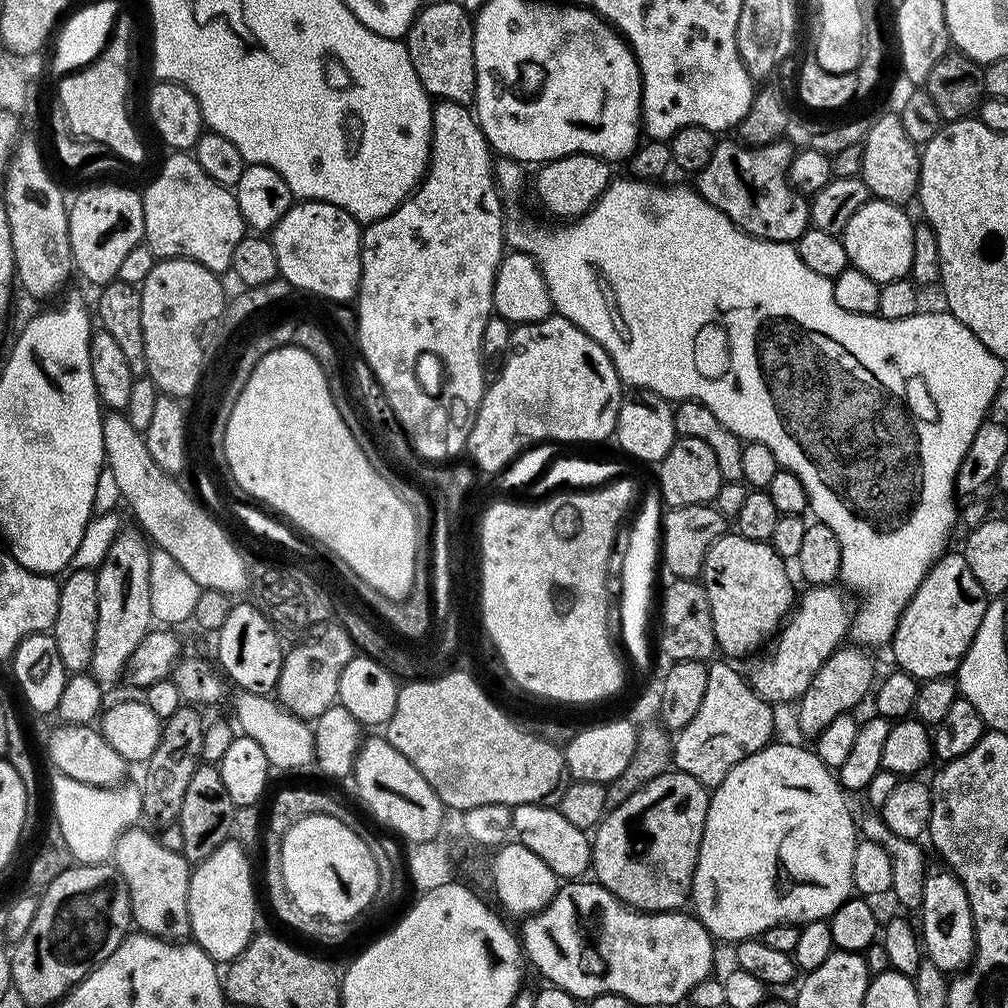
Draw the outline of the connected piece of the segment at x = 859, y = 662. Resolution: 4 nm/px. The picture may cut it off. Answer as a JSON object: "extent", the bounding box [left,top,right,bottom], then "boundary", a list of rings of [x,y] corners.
{"extent":[796,646,877,738],"boundary":[[[841,646],[837,648],[830,658],[826,658],[824,665],[814,674],[810,686],[804,691],[803,696],[798,701],[800,713],[796,720],[800,723],[800,732],[809,738],[820,736],[822,730],[826,728],[838,716],[842,716],[853,711],[852,707],[863,698],[864,695],[873,691],[877,683],[876,664],[867,656],[865,649],[860,646]]]}

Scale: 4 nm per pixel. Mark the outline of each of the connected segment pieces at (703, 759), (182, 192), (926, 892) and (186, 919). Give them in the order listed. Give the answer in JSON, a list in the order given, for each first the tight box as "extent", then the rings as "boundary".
[{"extent":[671,658,776,790],"boundary":[[[724,658],[713,659],[708,664],[706,695],[702,697],[702,706],[698,706],[698,714],[694,714],[694,718],[686,722],[684,729],[675,733],[674,743],[671,745],[671,763],[675,771],[690,774],[690,778],[698,778],[698,782],[702,782],[709,790],[718,787],[726,774],[730,774],[730,770],[734,770],[734,766],[742,762],[742,758],[762,750],[774,740],[772,727],[776,720],[772,717],[773,705],[762,699],[748,683],[745,673],[739,672],[732,664],[735,663]]]},{"extent":[143,152,246,274],"boundary":[[[176,152],[160,168],[148,189],[143,189],[145,206],[144,240],[158,258],[197,260],[211,272],[224,274],[232,267],[234,246],[246,235],[233,189],[223,188],[198,166],[195,155]]]},{"extent":[918,871,976,974],"boundary":[[[929,871],[924,878],[918,915],[918,932],[922,937],[922,952],[927,963],[938,966],[938,970],[945,974],[959,973],[973,963],[976,954],[976,923],[970,910],[970,898],[953,872]]]},{"extent":[114,826,191,942],"boundary":[[[135,826],[126,829],[117,839],[114,853],[114,866],[126,882],[130,902],[132,903],[132,923],[139,931],[147,932],[150,936],[157,936],[163,940],[180,942],[191,933],[190,914],[188,913],[188,878],[190,875],[189,861],[181,853],[166,850],[162,846],[159,835],[147,832],[144,826]]]}]

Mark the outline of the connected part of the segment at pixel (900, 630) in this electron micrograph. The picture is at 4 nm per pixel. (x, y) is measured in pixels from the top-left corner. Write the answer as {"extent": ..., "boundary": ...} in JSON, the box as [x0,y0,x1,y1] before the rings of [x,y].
{"extent":[890,551,990,682],"boundary":[[[945,551],[924,576],[924,581],[918,586],[918,590],[905,606],[899,622],[896,623],[896,629],[890,641],[892,656],[896,659],[895,667],[899,671],[910,674],[918,682],[951,677],[955,673],[970,642],[974,639],[974,634],[977,633],[978,626],[981,625],[982,616],[986,612],[990,599],[982,590],[982,586],[978,586],[970,566],[966,566],[966,558],[959,551],[952,551]]]}

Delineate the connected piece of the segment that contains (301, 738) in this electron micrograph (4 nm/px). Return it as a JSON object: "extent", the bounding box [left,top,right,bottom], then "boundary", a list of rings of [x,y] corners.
{"extent":[232,690,316,768],"boundary":[[[243,690],[235,693],[232,704],[236,707],[235,723],[240,723],[239,731],[245,736],[254,738],[258,746],[266,753],[269,765],[276,768],[304,768],[313,763],[316,747],[314,746],[315,731],[309,721],[296,716],[289,708],[285,708],[279,699],[271,695],[263,696]]]}

